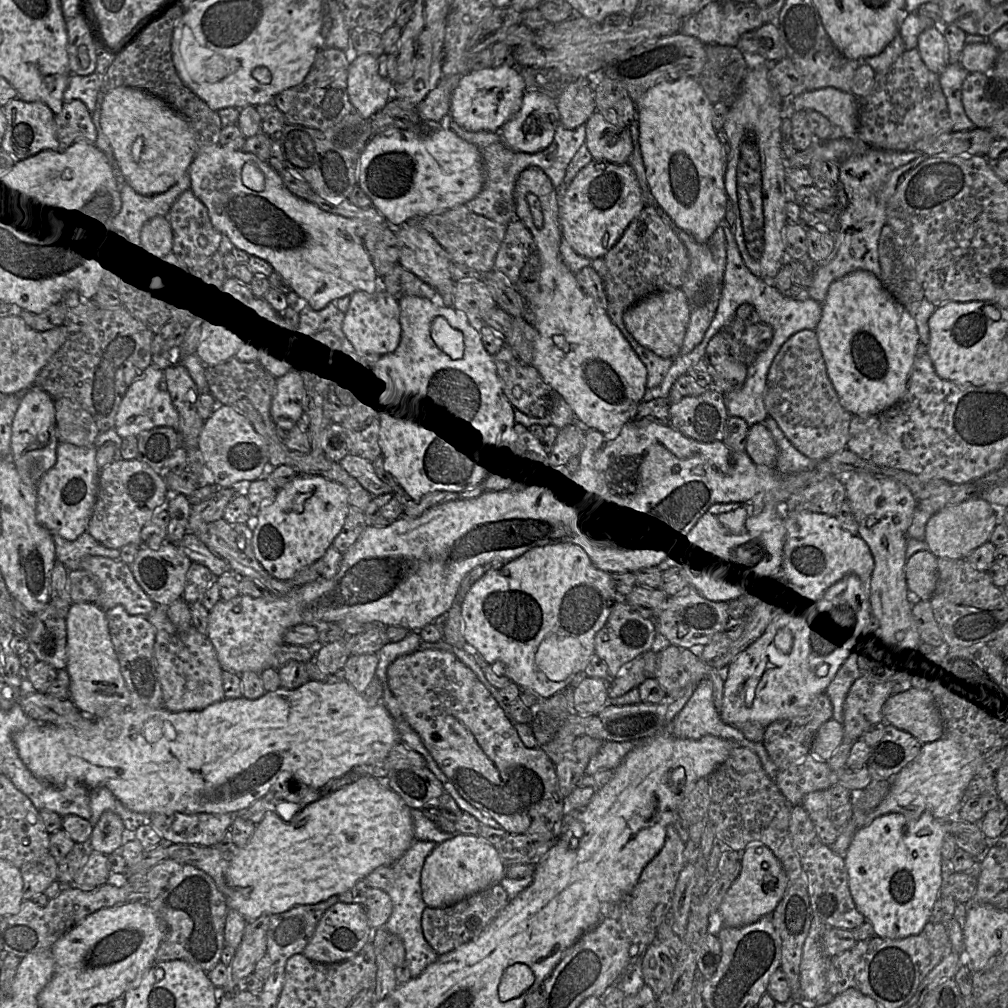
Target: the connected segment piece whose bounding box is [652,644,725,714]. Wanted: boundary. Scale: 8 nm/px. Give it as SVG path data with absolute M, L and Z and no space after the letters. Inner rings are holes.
M671 644L656 653L652 677L657 679L667 695L677 695L687 685L697 685L708 679L712 682L713 701L720 714L725 681L719 676L718 669L695 656L688 648Z

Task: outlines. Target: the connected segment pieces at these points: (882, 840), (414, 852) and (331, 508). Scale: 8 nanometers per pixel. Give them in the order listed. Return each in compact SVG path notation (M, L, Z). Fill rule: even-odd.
M925 810L916 820L909 820L900 813L889 813L875 818L869 824L860 827L844 854L848 874L848 887L857 910L868 920L874 929L874 935L881 938L902 939L919 934L926 923L936 900L937 891L942 884L941 846L946 834L965 833L975 842L984 842L985 835L979 823L967 821L939 821ZM928 828L930 833L919 836L921 829Z
M415 840L408 851L393 863L393 881L387 890L392 900L392 913L385 928L389 933L397 935L403 941L406 953L405 962L408 963L412 978L422 974L439 957L425 939L421 925L422 913L426 907L421 892L421 872L426 857L436 845L432 841Z
M298 475L283 488L277 490L277 494L271 502L265 503L257 516L257 524L252 534L252 547L254 555L261 566L274 578L281 581L290 581L300 570L322 559L335 537L341 531L350 508L348 490L340 483L328 480L322 476Z

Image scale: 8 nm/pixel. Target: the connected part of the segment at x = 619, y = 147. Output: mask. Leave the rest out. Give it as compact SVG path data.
M594 112L585 123L586 139L592 157L596 161L624 164L633 151L629 128L621 128L608 122L601 113Z

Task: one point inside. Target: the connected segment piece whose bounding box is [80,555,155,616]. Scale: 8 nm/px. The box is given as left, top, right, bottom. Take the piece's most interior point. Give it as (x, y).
(116, 584)

